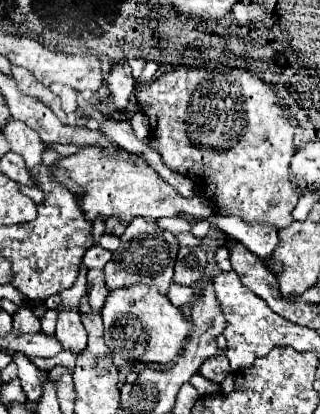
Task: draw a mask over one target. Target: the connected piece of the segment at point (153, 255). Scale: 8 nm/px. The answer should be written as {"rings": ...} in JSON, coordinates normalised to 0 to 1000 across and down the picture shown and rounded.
{"rings":[[[444,524],[413,529],[388,568],[375,572],[375,597],[356,606],[356,626],[344,626],[344,635],[331,635],[325,645],[338,698],[350,703],[419,684],[456,684],[494,693],[500,708],[519,708],[525,688],[538,684],[556,601],[563,601],[556,577],[531,558],[506,558],[494,539],[456,534]]]}

